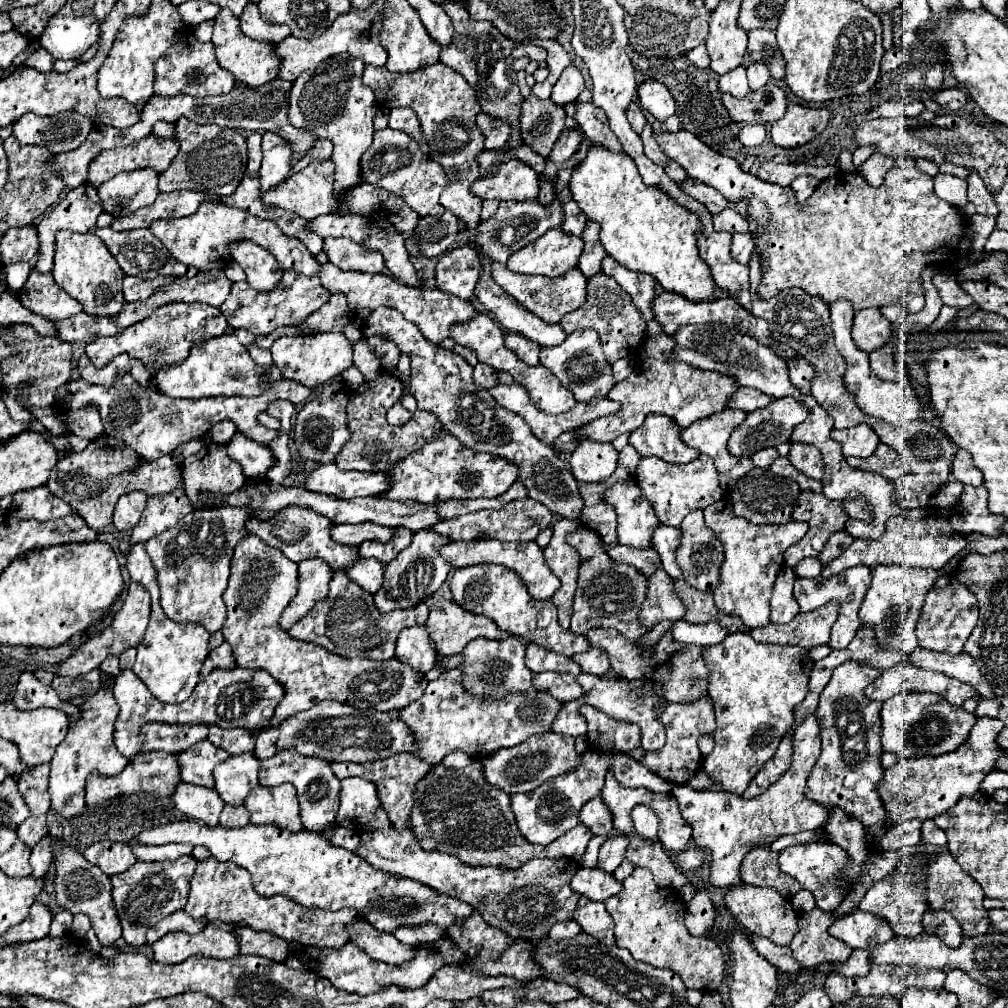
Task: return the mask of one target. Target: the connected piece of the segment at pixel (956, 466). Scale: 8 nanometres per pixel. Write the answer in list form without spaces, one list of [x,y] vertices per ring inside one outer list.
[[[958,450],[952,462],[952,474],[958,482],[970,484],[970,486],[980,486],[982,484],[982,472],[972,464],[970,452]]]

